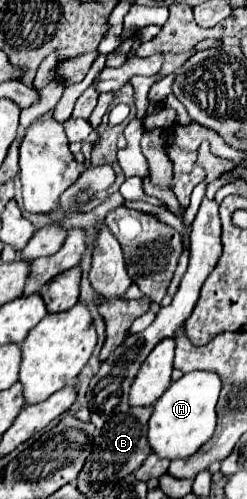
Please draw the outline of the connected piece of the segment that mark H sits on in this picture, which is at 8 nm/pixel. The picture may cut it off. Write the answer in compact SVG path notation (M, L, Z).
M195 370L175 380L165 390L165 394L155 402L153 414L149 418L147 438L153 452L169 460L185 458L197 452L197 448L203 446L215 430L215 422L217 422L215 404L217 404L219 392L221 392L221 376L213 372Z

